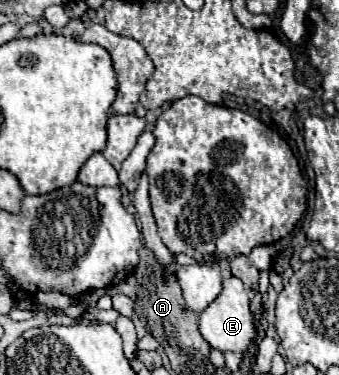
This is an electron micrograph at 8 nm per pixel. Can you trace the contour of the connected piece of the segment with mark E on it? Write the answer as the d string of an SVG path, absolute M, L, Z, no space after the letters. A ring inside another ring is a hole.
M227 276L223 280L223 292L199 316L199 330L201 330L201 336L221 352L227 352L227 350L239 352L239 354L247 352L247 348L255 338L255 326L253 326L253 314L249 310L249 296L239 278Z

